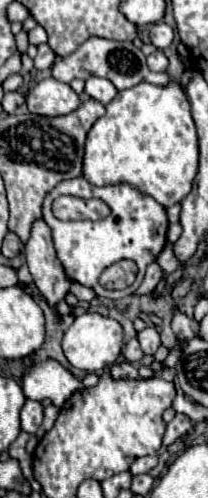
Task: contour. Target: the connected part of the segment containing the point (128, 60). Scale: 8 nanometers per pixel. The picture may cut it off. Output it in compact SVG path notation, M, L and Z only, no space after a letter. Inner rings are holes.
M87 38L73 54L59 58L53 64L51 70L53 78L61 80L61 82L71 82L73 78L81 78L87 80L91 76L101 76L107 78L115 84L117 90L125 90L125 88L133 88L139 82L151 82L157 86L167 86L171 82L171 78L167 76L167 72L151 72L145 64L145 54L133 44L133 42L119 42L119 40L107 40L107 38Z

